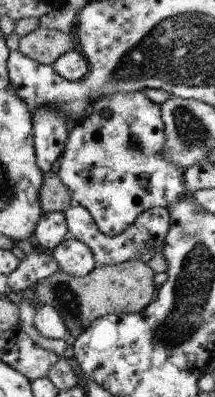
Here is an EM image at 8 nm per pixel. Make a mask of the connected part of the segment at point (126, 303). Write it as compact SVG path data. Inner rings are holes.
M139 259L117 265L96 266L86 277L72 276L56 271L33 286L34 296L40 304L53 306L72 336L80 336L100 317L126 313L139 313L150 305L154 296L154 271Z

